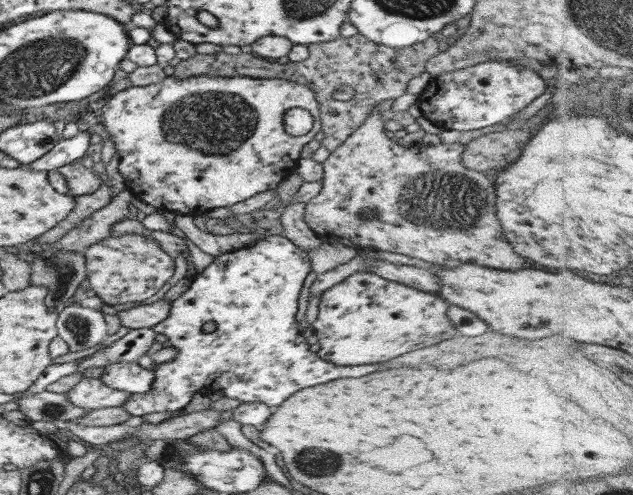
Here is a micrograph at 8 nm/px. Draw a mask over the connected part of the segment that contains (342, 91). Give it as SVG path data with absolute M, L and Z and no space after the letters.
M357 33L350 37L337 37L329 42L307 45L309 56L299 62L281 65L274 59L263 59L257 54L195 54L174 66L173 76L177 80L189 76L247 76L287 79L307 85L315 93L319 103L320 131L323 139L320 147L330 152L338 148L368 116L371 107L383 100L395 100L407 92L407 82L414 76L423 73L424 65L431 56L436 56L437 41L433 38L413 44L412 47L391 48L375 44Z

